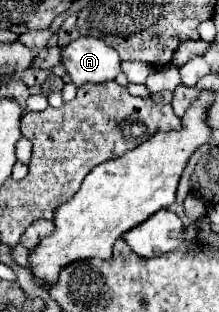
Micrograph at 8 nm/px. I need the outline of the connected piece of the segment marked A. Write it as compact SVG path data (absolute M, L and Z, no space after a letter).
M82 36L64 46L62 62L76 86L104 84L122 72L118 52L92 36Z

